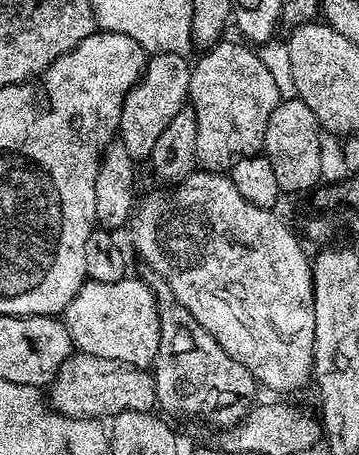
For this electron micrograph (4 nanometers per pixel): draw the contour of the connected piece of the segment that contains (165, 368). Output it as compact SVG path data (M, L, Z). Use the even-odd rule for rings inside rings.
M164 282L154 283L152 290L157 297L161 323L159 350L151 365L160 411L174 412L177 416L198 416L218 424L221 430L239 425L258 399L257 379L249 373L247 366L235 362L235 358L231 358L199 322L195 322L193 315L174 300L173 292Z

